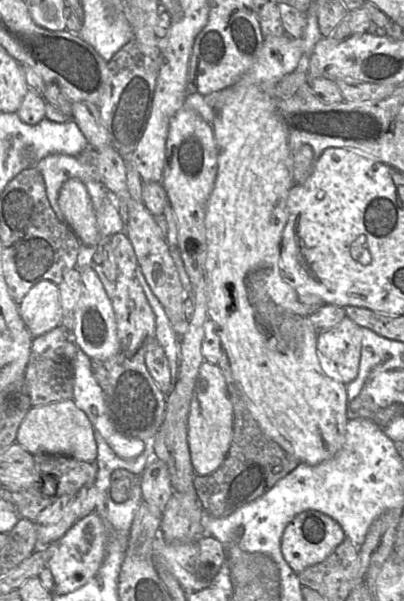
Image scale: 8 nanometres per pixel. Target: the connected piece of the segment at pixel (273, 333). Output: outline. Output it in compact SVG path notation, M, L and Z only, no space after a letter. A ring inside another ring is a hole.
M287 35L265 37L254 65L236 85L226 88L229 91L228 99L220 107L214 109L215 116L211 127L218 149L218 169L214 188L206 207L207 259L205 270L207 279L207 313L209 318L218 326L218 334L223 351L229 359L233 378L242 393L248 410L266 436L278 443L286 452L297 458L301 463L314 466L337 455L345 442L346 426L349 420L347 415L347 388L345 383L332 378L322 368L316 346L317 332L311 324L309 315L303 314L303 306L298 299L295 289L283 278L279 268L282 235L287 221L287 197L289 190L294 185L295 160L287 144L285 125L276 110L276 101L278 99L265 92L260 86L261 84L273 84L292 73L296 69L301 56L301 39L295 40Z

